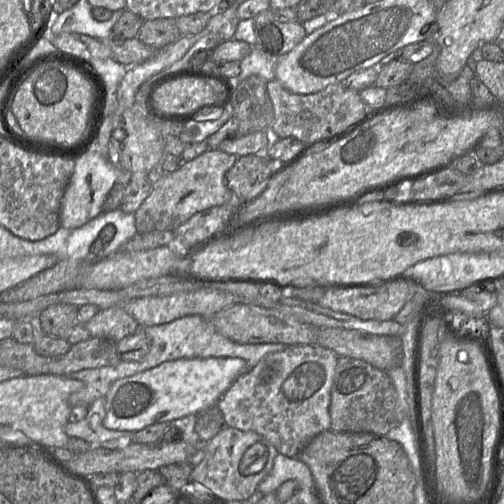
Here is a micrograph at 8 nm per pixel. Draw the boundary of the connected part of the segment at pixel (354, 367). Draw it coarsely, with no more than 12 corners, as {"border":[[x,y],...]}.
{"border":[[338,357],[330,430],[385,436],[399,424],[387,373]]}

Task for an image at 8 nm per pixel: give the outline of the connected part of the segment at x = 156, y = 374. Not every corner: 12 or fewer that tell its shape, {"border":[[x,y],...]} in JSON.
{"border":[[180,358],[114,382],[104,426],[136,432],[217,405],[250,367]]}

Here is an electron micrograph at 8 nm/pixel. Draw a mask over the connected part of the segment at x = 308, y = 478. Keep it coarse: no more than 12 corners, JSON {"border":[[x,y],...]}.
{"border":[[277,454],[257,487],[257,501],[295,480],[298,489],[315,490],[308,466]]}

